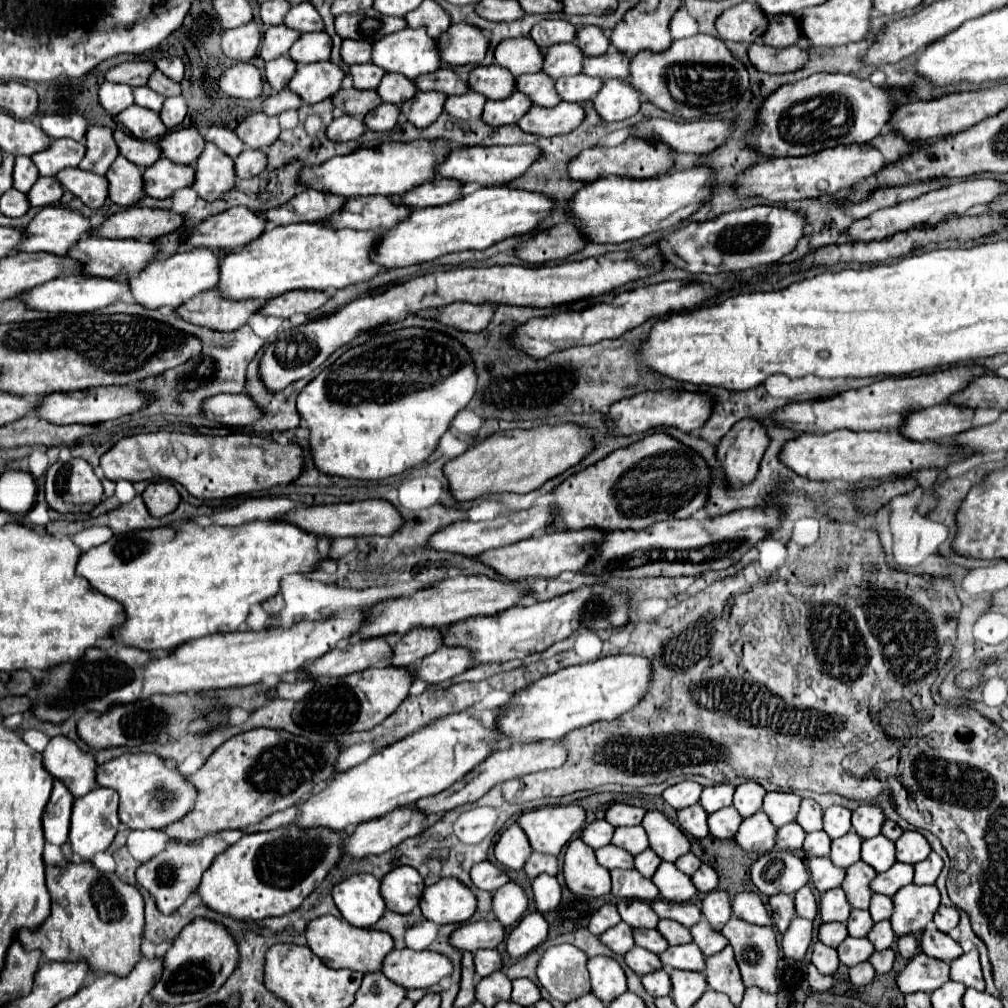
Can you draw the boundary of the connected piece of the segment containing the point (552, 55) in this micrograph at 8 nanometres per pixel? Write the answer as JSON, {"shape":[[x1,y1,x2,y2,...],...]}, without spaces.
{"shape":[[557,43,547,49,545,73,553,79,577,75,583,71,585,53,575,43]]}

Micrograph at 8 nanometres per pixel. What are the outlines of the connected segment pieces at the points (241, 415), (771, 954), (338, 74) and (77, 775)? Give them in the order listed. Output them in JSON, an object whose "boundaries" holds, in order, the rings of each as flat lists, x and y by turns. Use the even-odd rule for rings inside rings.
{"boundaries":[[[215,395,203,403,205,417,211,421,219,421,227,427,245,427,259,421,261,407,249,399,249,395]],[[731,917,727,925,721,931,727,939,729,945,735,949,735,959,743,975,745,987,761,987,763,991,777,993,779,983,777,983,777,963,779,963,779,945,777,945,777,935,773,927,761,927,761,925,751,925,745,923,743,919]],[[333,61,299,65,297,73,289,81,289,87,307,103,319,103,333,97,341,89,345,73]],[[57,735,43,751,45,769,61,779,73,797,83,797,97,785,97,761,89,751,81,751,75,741]]]}

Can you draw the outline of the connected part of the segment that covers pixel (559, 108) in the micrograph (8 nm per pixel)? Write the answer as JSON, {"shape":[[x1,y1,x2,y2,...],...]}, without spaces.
{"shape":[[561,101,555,107,531,107,517,125,533,135,555,137,571,133,585,119,585,109,579,103]]}

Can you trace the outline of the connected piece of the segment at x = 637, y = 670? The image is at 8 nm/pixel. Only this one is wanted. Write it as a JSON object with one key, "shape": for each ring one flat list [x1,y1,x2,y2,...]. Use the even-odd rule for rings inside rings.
{"shape":[[607,655,597,661,565,667,553,675,545,675,517,693,509,701,509,709,499,717,499,729,511,743,533,743,545,739,561,739,577,727,597,721,613,721,631,711,653,679,653,665,641,655]]}

